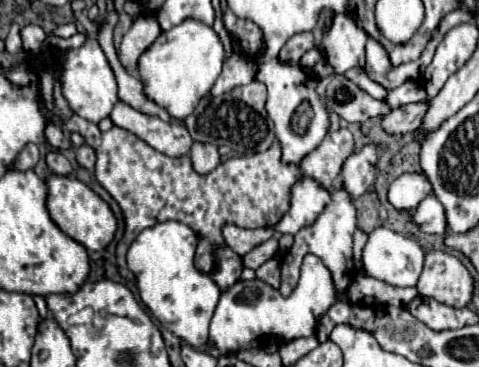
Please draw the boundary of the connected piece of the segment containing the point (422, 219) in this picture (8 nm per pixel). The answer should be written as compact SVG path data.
M425 197L415 213L411 213L411 221L427 235L443 235L447 233L447 223L445 223L445 211L443 205L433 197Z

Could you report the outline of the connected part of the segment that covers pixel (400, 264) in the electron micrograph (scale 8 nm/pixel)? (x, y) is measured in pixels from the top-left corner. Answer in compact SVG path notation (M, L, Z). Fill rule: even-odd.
M377 227L369 233L367 245L363 247L361 261L363 261L363 273L369 277L381 279L395 287L415 287L423 269L425 249L417 241L405 235L399 235L387 227Z

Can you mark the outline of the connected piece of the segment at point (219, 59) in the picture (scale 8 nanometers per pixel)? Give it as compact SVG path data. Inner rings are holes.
M185 19L171 31L163 31L149 51L139 59L139 75L145 85L147 97L167 107L169 115L183 121L195 109L195 103L209 93L215 79L221 73L225 61L225 47L213 27L197 21Z

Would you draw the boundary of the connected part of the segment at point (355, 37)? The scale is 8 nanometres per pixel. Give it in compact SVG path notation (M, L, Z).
M335 15L329 31L323 33L323 47L329 65L335 73L345 73L351 67L365 67L367 33L355 25L351 17Z

